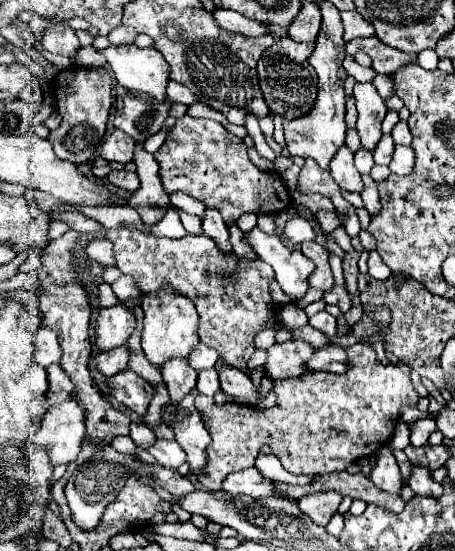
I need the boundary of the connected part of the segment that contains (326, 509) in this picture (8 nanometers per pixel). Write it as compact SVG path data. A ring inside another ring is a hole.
M315 492L297 500L297 506L307 514L317 526L327 526L331 516L337 512L341 496L337 492Z

